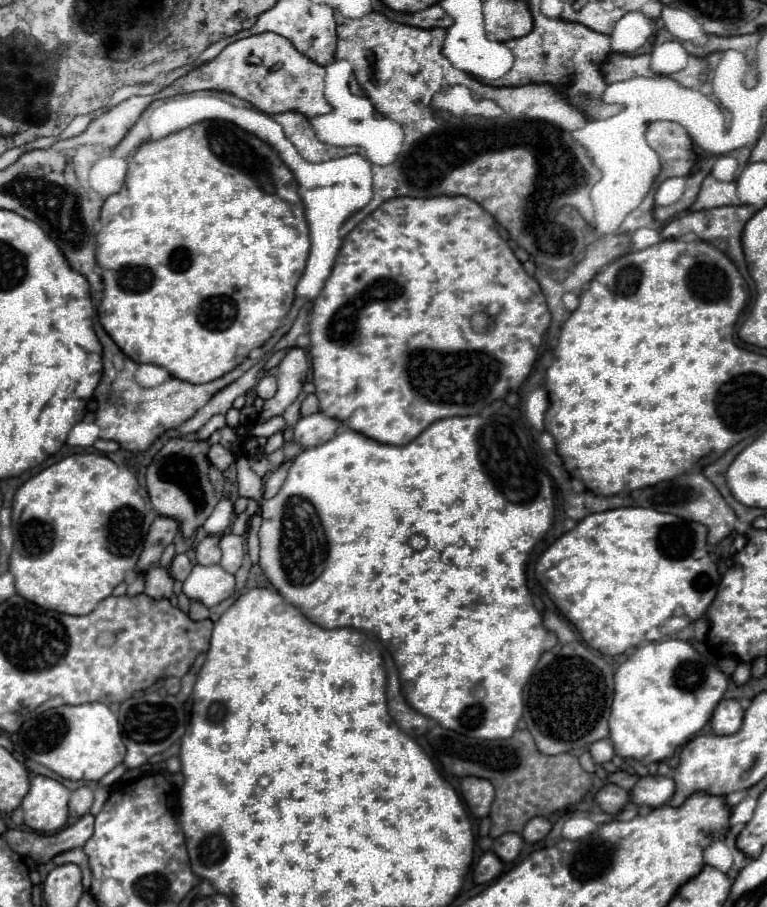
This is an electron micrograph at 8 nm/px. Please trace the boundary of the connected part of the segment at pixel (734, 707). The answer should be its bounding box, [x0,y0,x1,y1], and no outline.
[712,700,744,734]

